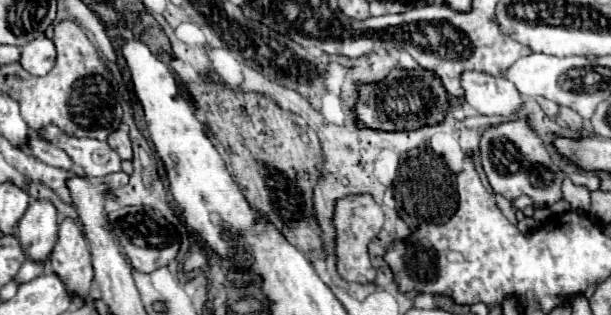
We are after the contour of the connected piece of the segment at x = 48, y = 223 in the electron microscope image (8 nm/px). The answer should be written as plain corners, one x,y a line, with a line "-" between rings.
36,200
28,206
18,222
18,236
26,258
36,262
50,260
52,248
58,240
58,214
48,200

